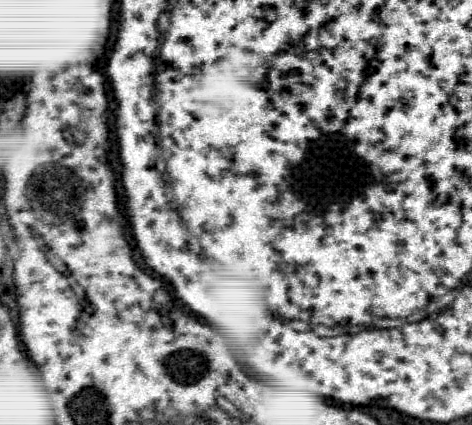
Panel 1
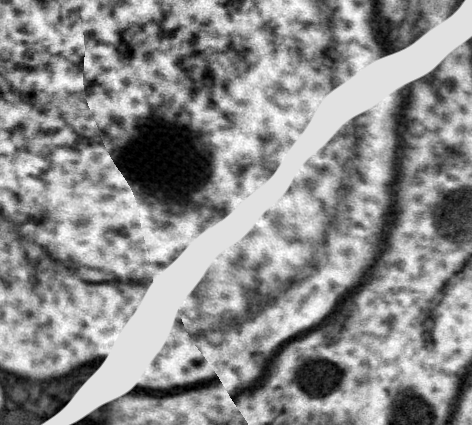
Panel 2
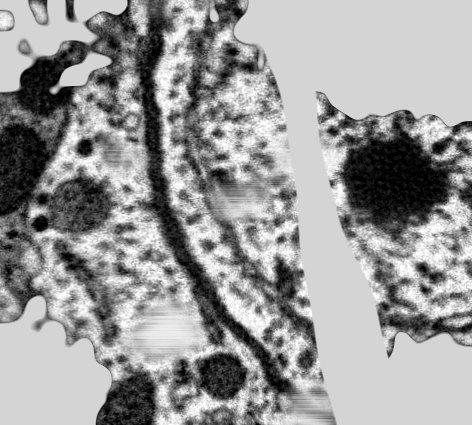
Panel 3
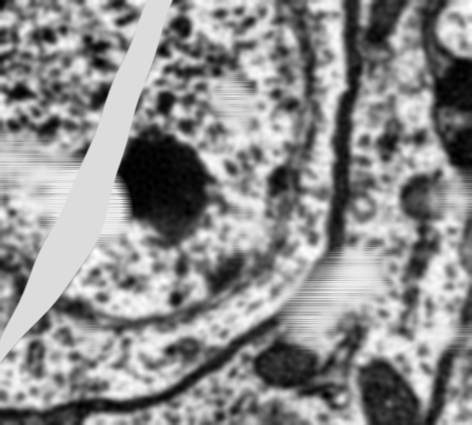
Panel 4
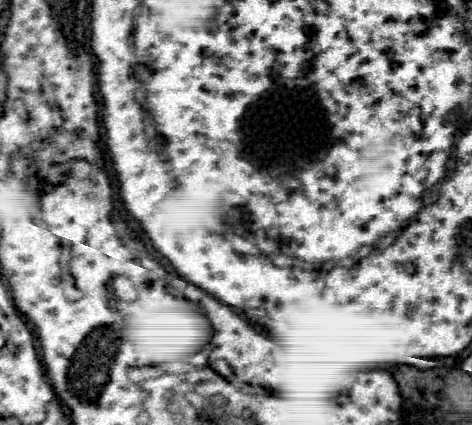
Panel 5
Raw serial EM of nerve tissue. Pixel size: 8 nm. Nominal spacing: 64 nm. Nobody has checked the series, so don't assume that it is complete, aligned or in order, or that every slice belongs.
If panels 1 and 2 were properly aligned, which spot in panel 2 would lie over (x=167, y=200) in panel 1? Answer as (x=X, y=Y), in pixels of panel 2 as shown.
(x=347, y=214)

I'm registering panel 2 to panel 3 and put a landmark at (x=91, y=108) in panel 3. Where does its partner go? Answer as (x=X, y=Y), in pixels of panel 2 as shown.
(x=458, y=118)

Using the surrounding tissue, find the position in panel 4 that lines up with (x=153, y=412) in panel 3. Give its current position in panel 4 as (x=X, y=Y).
(x=367, y=410)

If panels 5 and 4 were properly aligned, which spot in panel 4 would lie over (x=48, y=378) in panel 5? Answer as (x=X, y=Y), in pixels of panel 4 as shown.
(x=432, y=407)

